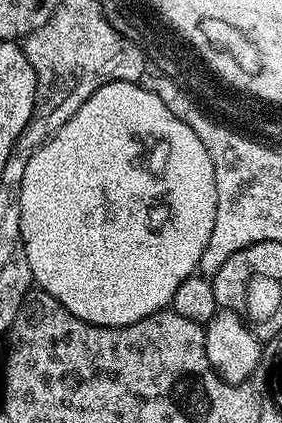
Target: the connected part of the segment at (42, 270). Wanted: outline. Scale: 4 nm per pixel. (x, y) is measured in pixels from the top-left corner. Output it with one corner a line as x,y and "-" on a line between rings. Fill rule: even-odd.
107,82
98,88
98,92
94,92
94,96
90,96
90,100
86,100
86,104
82,104
82,108
78,108
78,112
74,112
60,130
36,149
26,164
26,172
22,172
20,235
35,285
62,303
68,313
92,326
129,326
165,309
171,303
178,284
197,273
210,232
214,232
217,212
218,188
210,152
206,152
205,145
198,140
193,129
178,120
154,92
146,92
146,88
134,82

